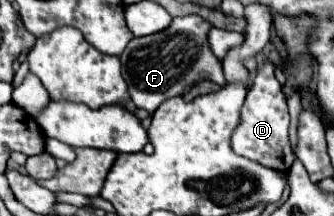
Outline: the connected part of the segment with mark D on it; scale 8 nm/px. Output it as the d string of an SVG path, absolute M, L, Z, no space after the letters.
M265 63L249 87L245 107L243 107L243 117L241 125L233 133L231 145L237 155L243 155L247 159L253 159L261 165L273 167L277 171L289 171L293 163L293 153L291 153L291 143L289 143L289 113L287 113L287 99L281 91L279 81L273 75L275 67L271 63Z

